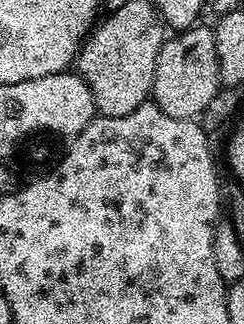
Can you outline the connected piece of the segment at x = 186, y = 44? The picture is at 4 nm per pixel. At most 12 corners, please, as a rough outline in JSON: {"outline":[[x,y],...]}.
{"outline":[[213,27],[159,49],[151,99],[196,120],[223,87]]}

